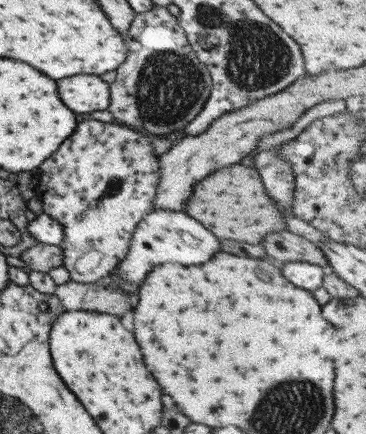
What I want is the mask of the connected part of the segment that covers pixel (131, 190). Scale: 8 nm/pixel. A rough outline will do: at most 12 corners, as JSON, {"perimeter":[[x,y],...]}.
{"perimeter":[[95,119],[35,171],[71,280],[103,279],[153,209],[150,135]]}

